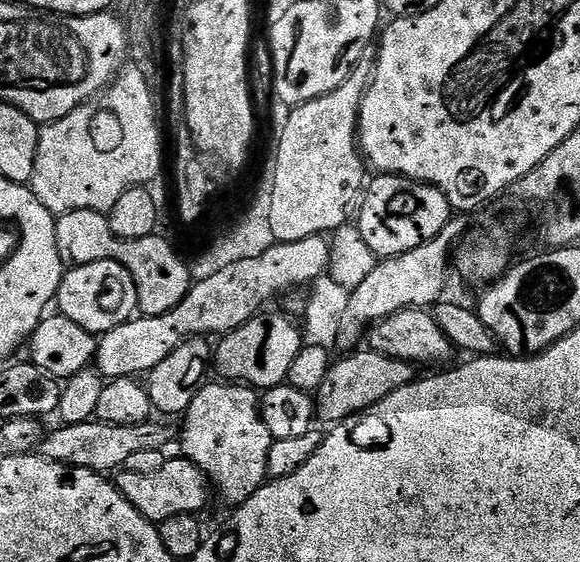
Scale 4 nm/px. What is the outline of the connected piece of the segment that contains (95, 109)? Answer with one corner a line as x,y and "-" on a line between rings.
127,67
98,97
87,101
81,107
77,107
72,113
65,115
65,119
50,122
46,127
40,128
37,163
33,167
29,188
35,192
37,199
41,199
41,203
45,203
45,207
50,213
65,215
69,211
77,211
78,209
95,209
98,213
107,213
113,207
113,203
117,203
117,199
121,195
125,195
125,191
138,185
147,187
152,184
150,181
163,169
163,157
159,154
159,121
155,118
155,101
151,97
154,97
153,91
145,83
141,71
134,67

